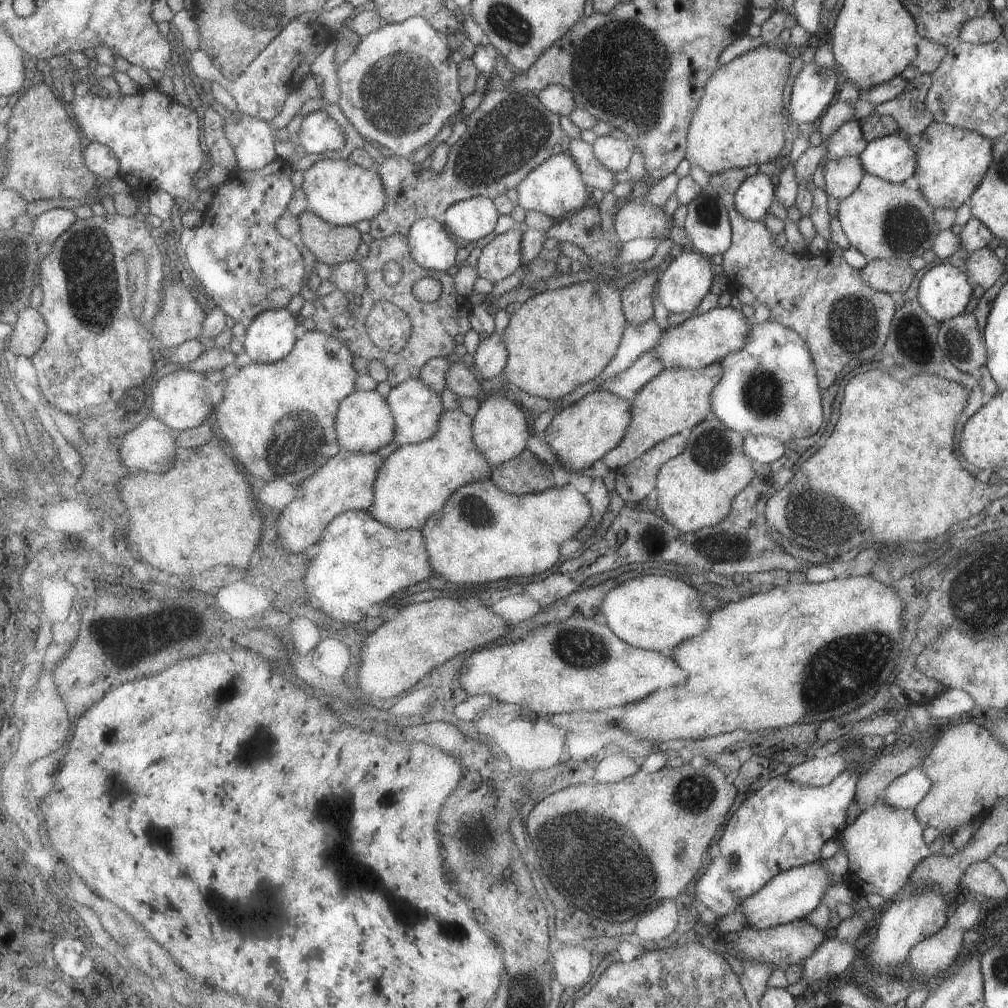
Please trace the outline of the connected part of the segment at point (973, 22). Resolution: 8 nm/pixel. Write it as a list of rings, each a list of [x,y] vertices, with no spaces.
[[[987,10],[982,15],[966,20],[959,31],[958,39],[978,45],[1001,39],[1001,26],[995,21],[993,13]]]

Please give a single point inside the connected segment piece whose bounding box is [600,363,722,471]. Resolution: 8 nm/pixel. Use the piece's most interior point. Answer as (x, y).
(677, 398)

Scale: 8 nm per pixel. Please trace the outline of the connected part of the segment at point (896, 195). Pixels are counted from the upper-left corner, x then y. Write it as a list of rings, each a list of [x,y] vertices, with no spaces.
[[[869,173],[861,177],[857,188],[854,188],[847,198],[839,200],[836,218],[848,244],[854,246],[869,262],[873,259],[907,261],[913,256],[921,256],[923,252],[932,248],[933,241],[940,231],[933,219],[932,206],[919,189],[913,190],[901,182],[892,183]]]

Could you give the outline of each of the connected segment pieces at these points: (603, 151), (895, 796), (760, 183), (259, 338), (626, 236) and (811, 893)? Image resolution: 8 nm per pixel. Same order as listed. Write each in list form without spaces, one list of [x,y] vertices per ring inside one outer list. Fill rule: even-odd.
[[[605,135],[598,137],[591,146],[595,158],[605,168],[614,173],[626,170],[632,151],[629,141]]]
[[[914,766],[895,777],[882,792],[880,800],[892,809],[911,809],[929,790],[930,782],[920,766]]]
[[[757,172],[746,176],[730,199],[743,218],[762,221],[774,199],[774,186],[769,177]]]
[[[286,309],[265,311],[246,327],[245,352],[255,363],[276,363],[293,352],[300,334],[296,313]]]
[[[643,197],[627,200],[617,209],[613,223],[621,244],[633,239],[667,237],[671,226],[671,219],[665,216],[663,207],[651,206]]]
[[[819,861],[791,867],[778,872],[757,892],[751,893],[739,905],[743,914],[744,927],[754,931],[765,930],[777,925],[784,925],[793,920],[803,919],[805,914],[813,910],[819,903],[825,887],[838,883],[833,881]]]

